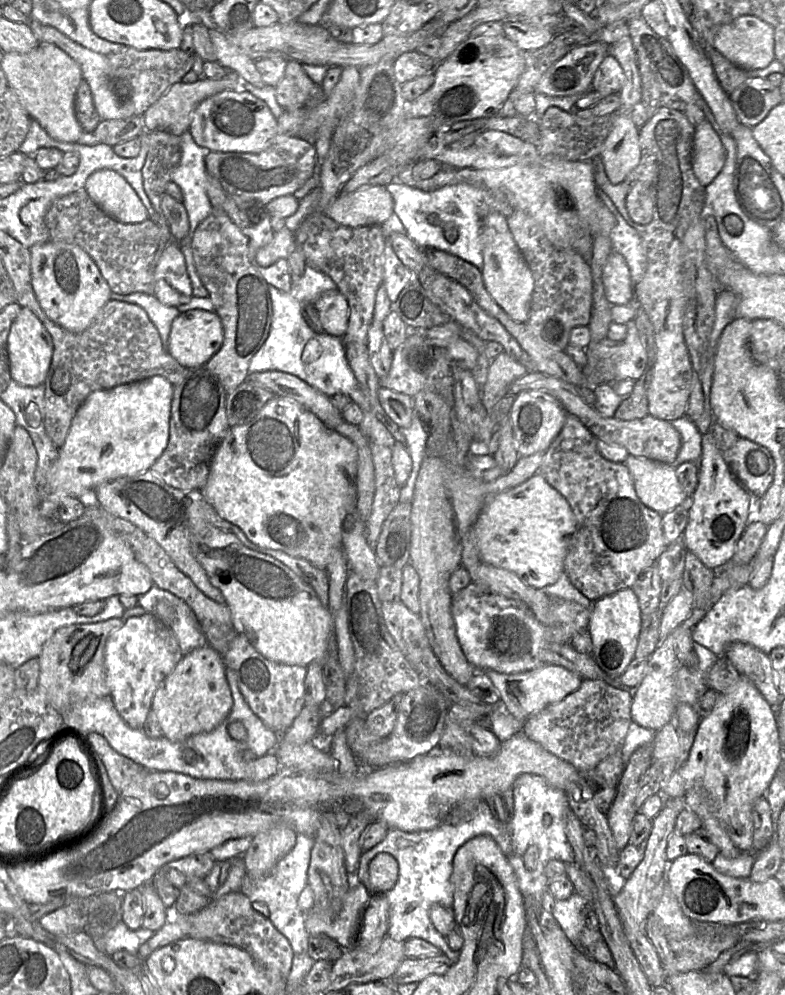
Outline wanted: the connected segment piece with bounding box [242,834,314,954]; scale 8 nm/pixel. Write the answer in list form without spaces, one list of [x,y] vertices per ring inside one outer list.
[[[297,834],[293,849],[283,857],[266,876],[251,879],[245,876],[243,891],[252,903],[252,906],[264,917],[268,918],[273,926],[289,941],[294,954],[303,954],[308,951],[309,933],[305,928],[305,913],[298,906],[298,899],[307,886],[307,875],[314,839],[304,834]]]

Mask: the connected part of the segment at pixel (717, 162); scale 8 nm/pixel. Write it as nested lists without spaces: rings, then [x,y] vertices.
[[[708,120],[695,127],[693,171],[699,183],[708,186],[723,169],[726,151]]]

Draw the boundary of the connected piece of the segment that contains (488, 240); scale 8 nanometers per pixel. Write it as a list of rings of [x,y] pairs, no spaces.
[[[499,212],[487,214],[482,220],[480,237],[483,252],[482,276],[486,290],[511,319],[526,323],[530,313],[534,279],[509,230],[507,217]]]

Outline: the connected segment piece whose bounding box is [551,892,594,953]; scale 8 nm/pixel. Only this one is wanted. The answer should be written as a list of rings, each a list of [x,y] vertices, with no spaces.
[[[574,892],[565,900],[556,900],[551,912],[569,941],[576,949],[585,953],[585,948],[580,945],[579,935],[585,926],[585,917],[591,906],[594,909],[592,899],[586,899]]]

